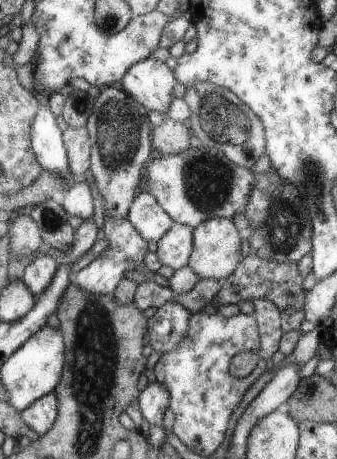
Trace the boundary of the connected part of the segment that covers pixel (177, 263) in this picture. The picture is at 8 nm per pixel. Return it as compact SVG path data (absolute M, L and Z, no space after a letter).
M174 222L171 231L158 242L156 255L161 266L169 266L175 271L187 267L194 251L194 233L190 226Z

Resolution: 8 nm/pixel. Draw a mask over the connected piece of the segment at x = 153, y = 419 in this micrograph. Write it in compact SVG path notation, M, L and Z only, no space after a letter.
M160 382L148 383L148 386L142 390L138 398L138 403L140 404L142 417L150 425L155 424L156 426L162 427L164 412L167 412L167 409L171 405L171 393Z

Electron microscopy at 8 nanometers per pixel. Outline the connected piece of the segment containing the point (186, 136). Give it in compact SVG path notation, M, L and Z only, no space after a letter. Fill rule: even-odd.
M165 118L152 132L152 144L158 155L178 154L190 145L192 132L187 124Z

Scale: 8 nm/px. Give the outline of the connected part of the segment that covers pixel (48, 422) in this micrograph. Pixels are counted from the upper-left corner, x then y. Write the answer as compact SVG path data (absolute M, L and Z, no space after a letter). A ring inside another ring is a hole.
M53 391L51 394L44 396L35 404L32 404L28 410L24 411L26 423L30 424L40 435L48 434L55 428L59 420L60 398Z

